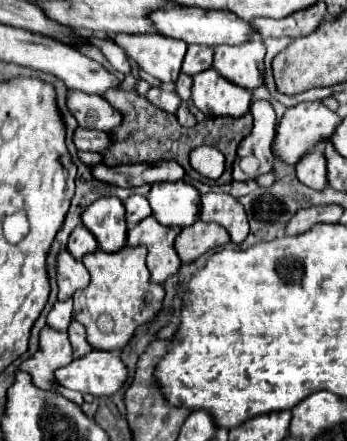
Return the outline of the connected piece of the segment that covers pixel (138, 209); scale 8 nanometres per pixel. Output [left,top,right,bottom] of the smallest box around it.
[124,195,152,227]

